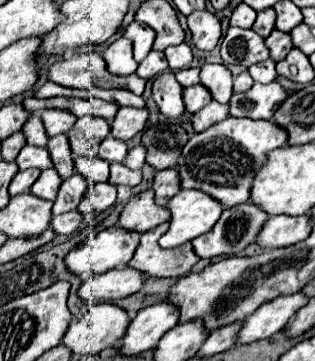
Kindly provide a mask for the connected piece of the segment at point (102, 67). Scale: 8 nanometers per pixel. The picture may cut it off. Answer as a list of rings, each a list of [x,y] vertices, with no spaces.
[[[88,52],[78,58],[62,60],[52,64],[48,80],[68,86],[68,88],[126,88],[134,94],[142,94],[146,80],[138,74],[114,76],[108,72],[104,58],[100,54]]]

